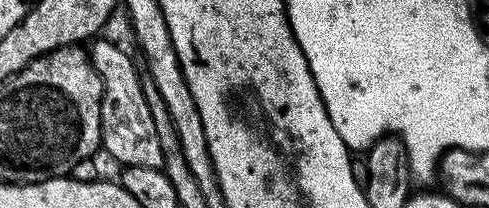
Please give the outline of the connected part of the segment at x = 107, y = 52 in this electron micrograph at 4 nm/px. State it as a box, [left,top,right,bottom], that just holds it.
[88,38,165,168]

